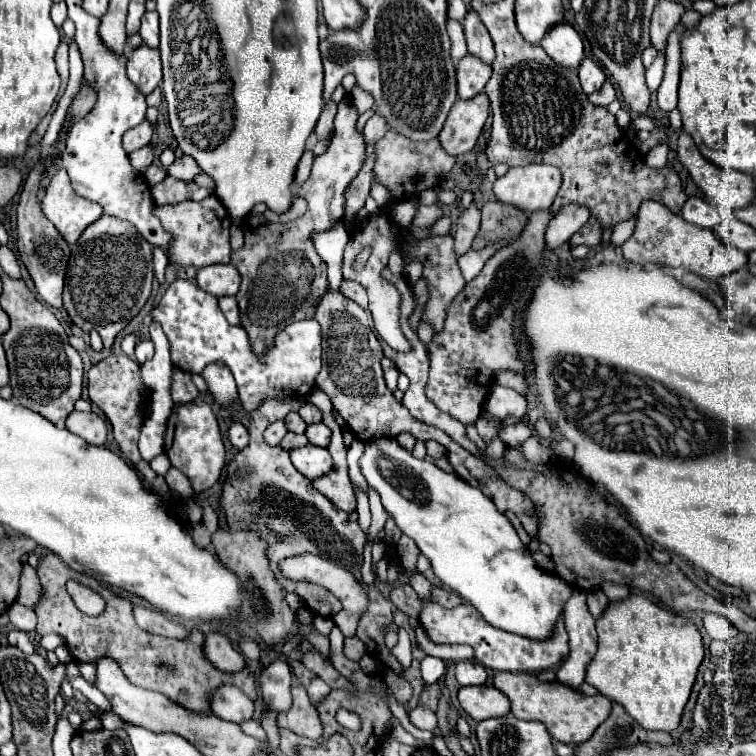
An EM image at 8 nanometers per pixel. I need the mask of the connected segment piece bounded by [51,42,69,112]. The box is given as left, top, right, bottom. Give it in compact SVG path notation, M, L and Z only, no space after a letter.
M60 42L60 46L58 46L56 50L56 68L58 74L60 74L61 86L59 89L58 97L56 99L55 104L53 104L51 112L56 108L59 99L62 97L62 95L66 90L66 87L68 86L68 80L69 80L68 51L69 51L69 45L66 44L66 42Z

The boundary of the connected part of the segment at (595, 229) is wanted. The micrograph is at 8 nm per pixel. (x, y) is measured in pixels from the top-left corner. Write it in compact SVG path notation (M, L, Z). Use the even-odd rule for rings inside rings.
M590 218L586 222L586 226L582 226L582 230L578 230L578 234L574 234L574 238L570 238L570 244L572 246L578 246L578 244L586 244L590 248L596 248L602 240L602 226L600 226L600 220L596 218Z

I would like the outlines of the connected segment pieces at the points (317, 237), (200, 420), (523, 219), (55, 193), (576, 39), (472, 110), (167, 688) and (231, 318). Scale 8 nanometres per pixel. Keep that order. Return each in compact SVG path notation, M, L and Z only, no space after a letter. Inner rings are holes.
M342 222L334 224L326 232L316 232L312 236L312 242L314 242L318 256L328 264L328 288L334 292L342 284L340 266L342 266L342 254L344 254L344 246L346 246L348 238L350 238L350 234Z
M202 398L190 402L190 406L176 406L172 410L166 428L164 452L168 454L172 466L182 470L190 478L194 492L208 490L220 480L224 466L224 442L216 416Z
M500 200L486 202L482 206L480 232L474 238L472 248L480 250L492 240L514 238L522 234L526 222L528 222L528 214L524 210L518 210L516 206L510 206L510 204L502 204Z
M60 168L50 178L48 190L42 198L42 212L70 246L92 222L102 216L102 208L98 204L86 202L84 198L74 194L64 168Z
M560 22L552 30L548 30L540 42L540 46L550 54L550 58L566 68L578 68L584 60L582 38L576 28L568 22Z
M484 92L470 100L458 98L438 136L444 150L452 156L470 152L486 124L488 112L490 112L490 100Z
M48 554L40 562L38 576L40 576L40 582L46 590L46 598L36 606L36 614L38 614L36 632L40 636L58 634L60 638L64 638L64 642L68 644L68 650L72 652L72 656L76 660L96 662L96 658L110 656L122 666L126 678L130 678L130 682L134 682L142 688L158 690L162 694L166 694L170 700L174 700L180 706L184 706L188 710L194 710L194 712L210 712L208 694L214 688L222 686L224 682L242 686L242 678L248 678L248 682L246 682L248 696L256 698L254 674L250 672L248 666L242 672L228 674L228 672L222 672L222 670L214 668L214 664L204 656L204 632L202 630L194 628L192 634L184 640L164 638L164 636L144 632L134 622L132 602L128 598L122 598L122 596L114 594L110 588L106 588L104 584L100 584L94 578L88 578L86 574L74 572L66 562L62 562L62 558L58 558L54 554ZM68 578L76 578L82 584L94 588L106 600L106 610L100 616L88 616L84 612L80 612L74 606L72 598L68 598L68 592L66 592L66 580ZM160 662L174 664L176 672L168 672L166 668L158 668Z
M224 296L224 298L218 298L218 306L220 306L220 310L222 310L222 314L226 316L226 320L230 322L230 324L238 324L240 322L240 312L238 312L238 304L236 304L236 298L228 298L228 296Z

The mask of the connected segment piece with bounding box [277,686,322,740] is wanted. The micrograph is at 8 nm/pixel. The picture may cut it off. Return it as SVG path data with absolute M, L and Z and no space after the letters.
M302 686L292 688L294 704L286 713L279 714L277 726L292 730L298 736L306 736L312 740L322 738L322 722L318 716L318 710L312 706L306 690Z

